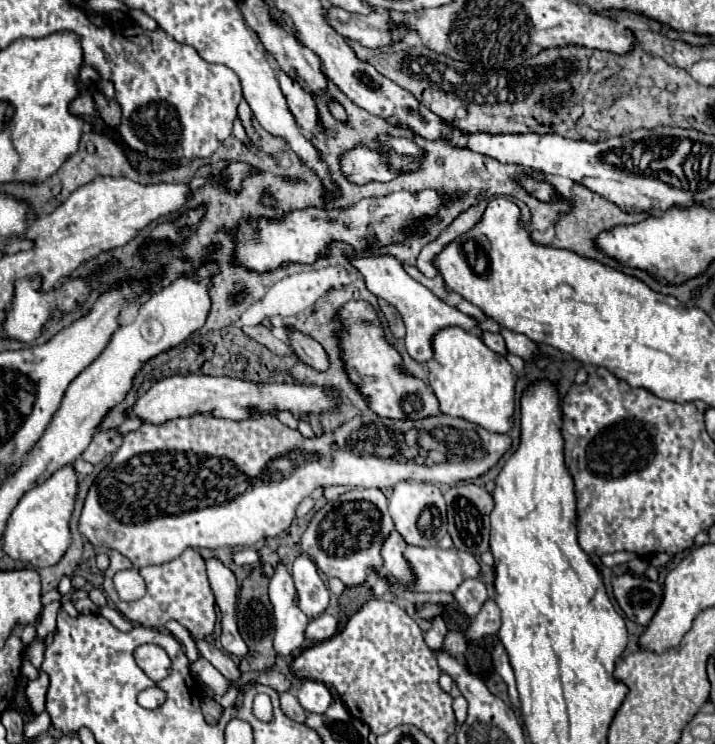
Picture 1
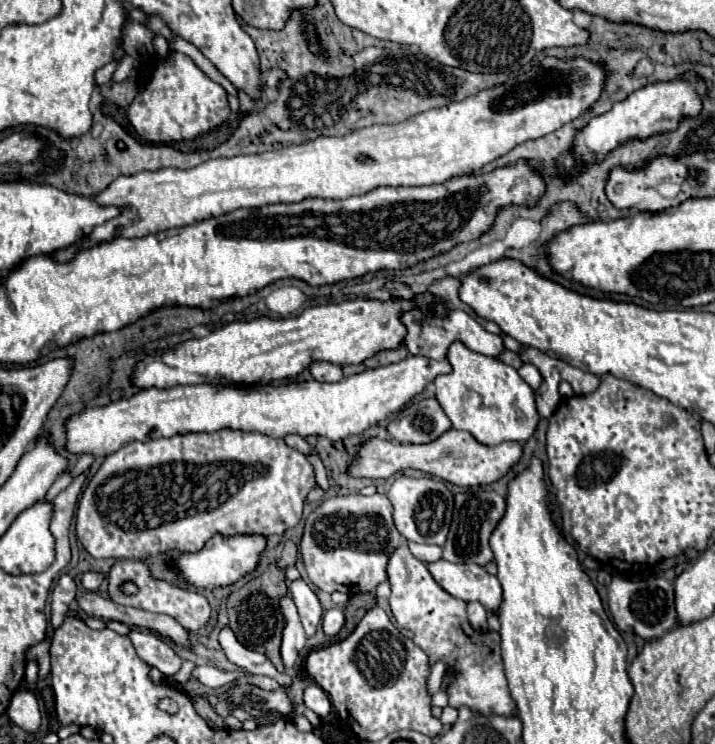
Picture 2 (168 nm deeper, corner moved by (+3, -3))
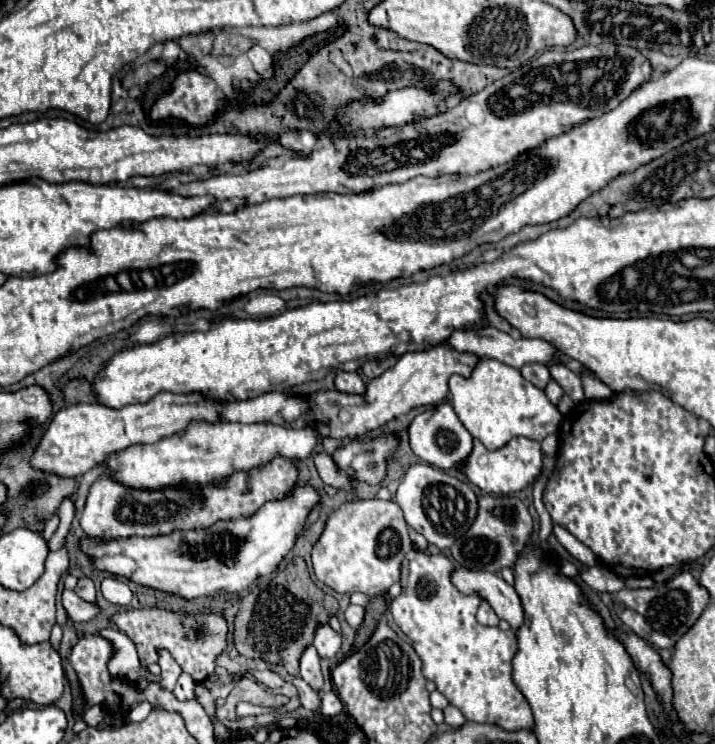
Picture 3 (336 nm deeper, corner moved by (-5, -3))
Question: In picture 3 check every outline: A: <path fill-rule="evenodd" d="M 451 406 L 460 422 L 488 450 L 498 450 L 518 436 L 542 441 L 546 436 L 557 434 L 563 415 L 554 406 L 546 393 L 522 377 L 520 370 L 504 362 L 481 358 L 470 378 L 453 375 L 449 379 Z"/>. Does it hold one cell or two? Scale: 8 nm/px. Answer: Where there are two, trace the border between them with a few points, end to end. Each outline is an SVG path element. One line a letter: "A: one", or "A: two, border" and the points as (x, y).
A: one

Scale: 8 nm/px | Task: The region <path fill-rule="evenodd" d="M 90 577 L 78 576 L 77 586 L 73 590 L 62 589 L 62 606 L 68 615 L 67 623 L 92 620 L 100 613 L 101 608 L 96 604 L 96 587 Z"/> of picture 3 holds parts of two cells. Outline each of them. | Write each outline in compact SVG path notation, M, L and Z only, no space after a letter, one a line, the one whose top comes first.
M78 576L77 579L77 586L74 588L74 591L76 595L80 596L82 600L85 600L85 602L89 602L92 604L96 603L96 587L94 586L94 581L91 580L90 577L86 576Z
M62 589L60 591L62 592L62 606L68 615L68 625L75 622L87 623L100 613L101 608L96 603L85 602L73 590Z

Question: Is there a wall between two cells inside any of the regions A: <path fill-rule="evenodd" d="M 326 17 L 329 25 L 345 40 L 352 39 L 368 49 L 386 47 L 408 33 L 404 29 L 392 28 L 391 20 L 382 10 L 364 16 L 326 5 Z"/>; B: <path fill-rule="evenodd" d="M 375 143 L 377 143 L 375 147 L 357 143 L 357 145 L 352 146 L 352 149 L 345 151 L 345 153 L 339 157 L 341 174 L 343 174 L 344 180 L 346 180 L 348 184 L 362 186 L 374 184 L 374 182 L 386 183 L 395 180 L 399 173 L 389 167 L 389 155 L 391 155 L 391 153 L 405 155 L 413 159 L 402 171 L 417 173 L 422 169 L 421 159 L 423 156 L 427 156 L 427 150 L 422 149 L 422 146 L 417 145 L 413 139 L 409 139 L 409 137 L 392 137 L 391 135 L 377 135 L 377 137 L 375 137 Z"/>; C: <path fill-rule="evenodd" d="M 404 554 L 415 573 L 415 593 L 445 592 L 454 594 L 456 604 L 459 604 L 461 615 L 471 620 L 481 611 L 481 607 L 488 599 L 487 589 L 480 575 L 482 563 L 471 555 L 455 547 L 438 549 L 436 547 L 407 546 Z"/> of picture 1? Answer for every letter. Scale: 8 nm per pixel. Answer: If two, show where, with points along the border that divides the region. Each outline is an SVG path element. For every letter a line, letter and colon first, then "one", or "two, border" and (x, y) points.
A: one
B: one
C: two, border (480, 578), (467, 578), (454, 593)

